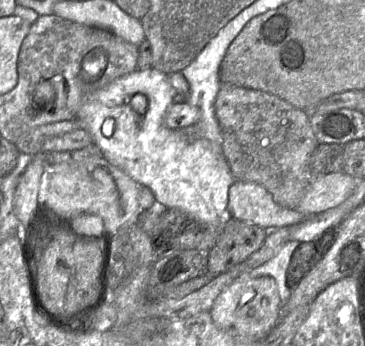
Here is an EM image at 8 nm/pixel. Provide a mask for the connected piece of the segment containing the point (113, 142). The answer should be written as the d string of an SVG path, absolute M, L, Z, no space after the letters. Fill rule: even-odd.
M155 68L137 69L112 81L107 87L83 98L76 120L92 136L102 155L139 184L122 184L122 194L138 196L139 186L149 188L165 208L183 212L188 220L207 227L221 227L233 219L228 211L229 188L235 181L225 157L216 154L201 138L188 140L181 131L165 126L164 116L175 102L175 90L169 76Z

